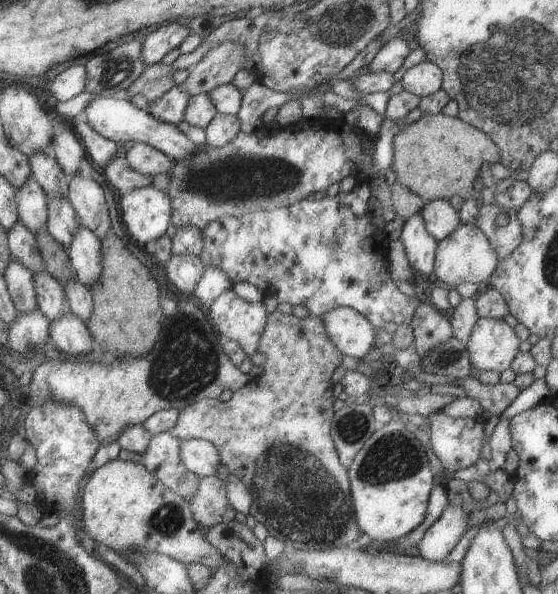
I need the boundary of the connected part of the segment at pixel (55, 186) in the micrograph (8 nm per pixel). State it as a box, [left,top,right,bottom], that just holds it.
[27,151,70,199]

